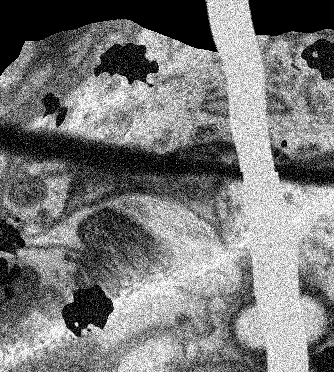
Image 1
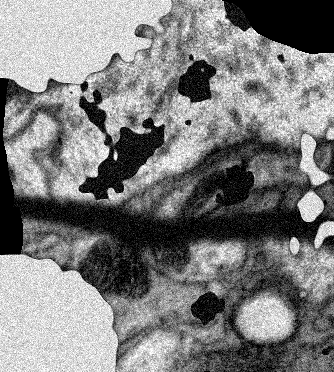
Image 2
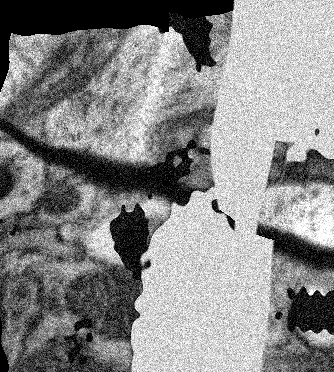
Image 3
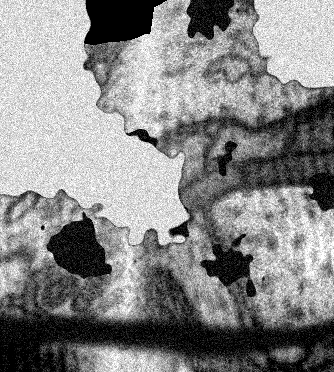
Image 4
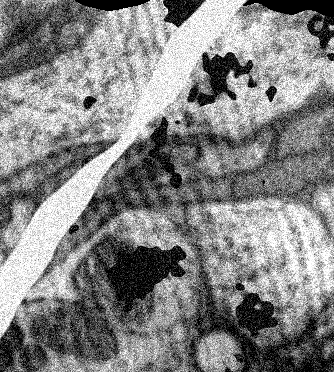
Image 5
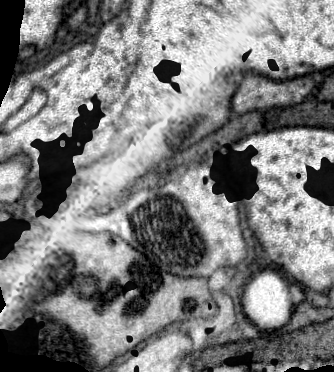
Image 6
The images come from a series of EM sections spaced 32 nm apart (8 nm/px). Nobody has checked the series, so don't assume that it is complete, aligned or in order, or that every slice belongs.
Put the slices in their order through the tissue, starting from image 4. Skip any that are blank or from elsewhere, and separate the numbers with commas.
4, 6, 1, 5, 2, 3

